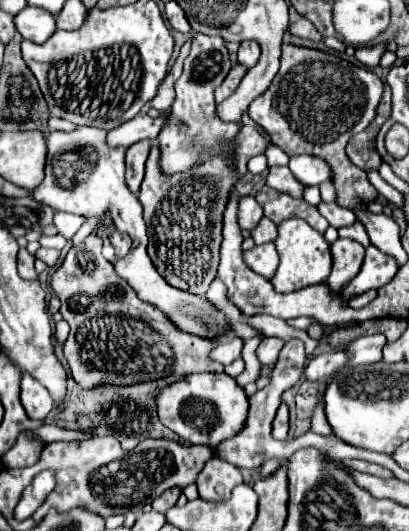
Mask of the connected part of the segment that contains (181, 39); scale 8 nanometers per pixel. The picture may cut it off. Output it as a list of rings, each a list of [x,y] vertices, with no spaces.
[[[167,22],[167,25],[169,27],[169,30],[172,34],[172,36],[174,37],[174,40],[175,40],[175,47],[174,47],[174,51],[173,51],[173,54],[171,56],[171,59],[169,61],[169,64],[168,64],[168,70],[171,69],[171,66],[174,64],[175,60],[177,59],[178,57],[178,54],[180,52],[180,49],[181,47],[183,46],[183,44],[188,40],[190,39],[193,35],[191,33],[188,33],[188,34],[181,34],[175,30],[173,30],[170,25],[168,24]]]

